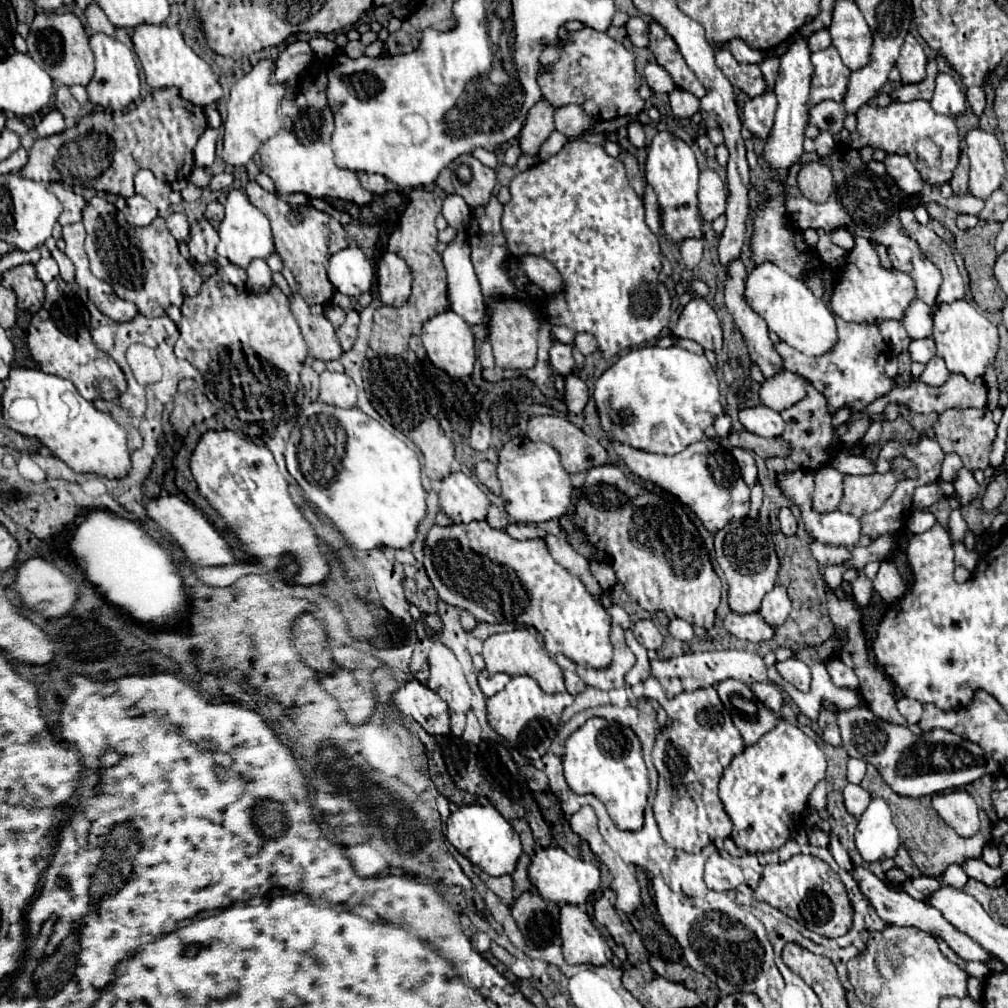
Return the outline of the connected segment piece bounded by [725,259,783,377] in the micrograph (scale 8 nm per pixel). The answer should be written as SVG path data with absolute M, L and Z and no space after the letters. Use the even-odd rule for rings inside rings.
M733 259L729 265L727 265L727 281L725 281L725 305L727 305L727 311L731 313L735 325L739 327L741 335L743 335L743 341L745 341L745 347L749 351L749 357L751 361L755 361L763 375L765 377L773 377L775 373L783 371L783 361L779 361L779 353L775 353L775 347L769 339L769 333L767 333L767 325L765 321L747 305L747 301L743 301L743 281L747 277L747 269L743 265L741 259Z

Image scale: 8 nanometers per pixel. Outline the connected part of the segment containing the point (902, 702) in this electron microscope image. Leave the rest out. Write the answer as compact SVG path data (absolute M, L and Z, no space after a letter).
M901 697L897 701L897 709L899 713L907 719L907 723L919 723L921 721L921 715L923 715L923 705L915 699L909 699L909 697Z

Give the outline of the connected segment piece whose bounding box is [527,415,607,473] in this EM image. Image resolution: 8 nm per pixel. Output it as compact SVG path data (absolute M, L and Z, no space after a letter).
M559 415L531 417L527 437L531 441L547 441L559 449L563 467L569 473L589 471L591 467L607 463L607 453L599 441Z

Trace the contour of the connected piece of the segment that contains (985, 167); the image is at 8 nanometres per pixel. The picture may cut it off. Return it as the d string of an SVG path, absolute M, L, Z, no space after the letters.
M971 129L965 135L965 153L971 161L969 193L985 201L1003 181L1003 149L993 133Z

